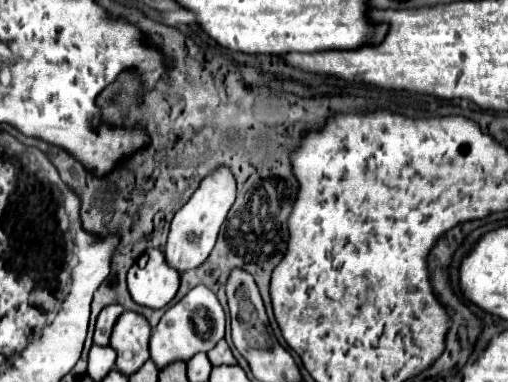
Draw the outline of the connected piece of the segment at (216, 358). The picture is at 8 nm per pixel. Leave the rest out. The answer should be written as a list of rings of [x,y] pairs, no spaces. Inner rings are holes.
[[[223,339],[223,341],[219,341],[217,345],[215,345],[215,349],[211,349],[209,353],[207,353],[207,357],[209,357],[209,361],[211,361],[211,365],[237,365],[237,359],[233,357],[233,353],[231,353],[231,349],[229,349],[229,345],[227,345],[227,341]]]

